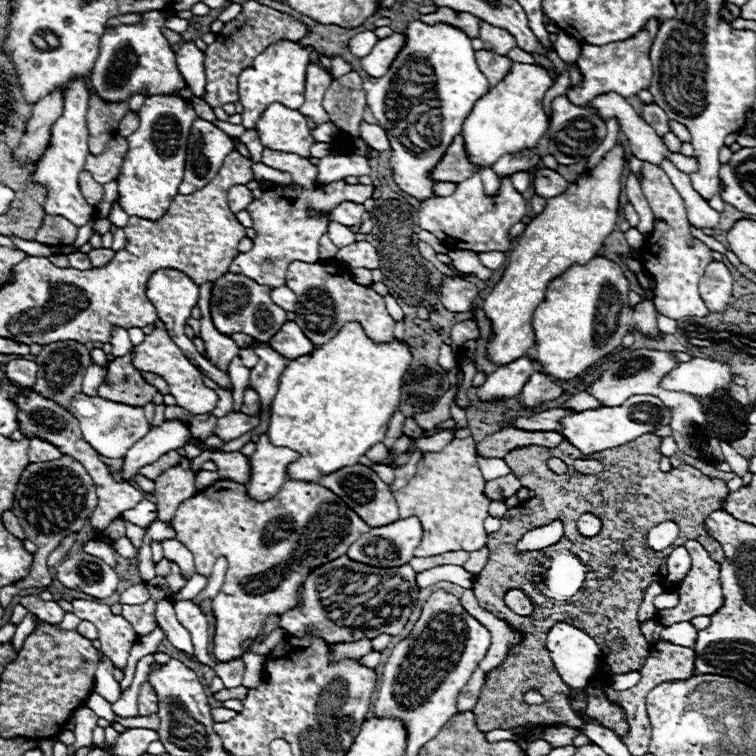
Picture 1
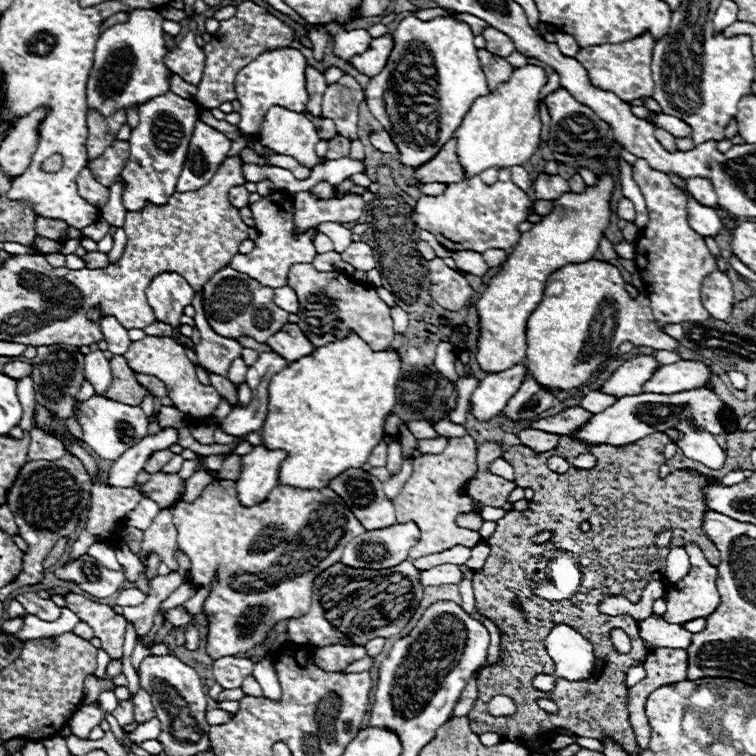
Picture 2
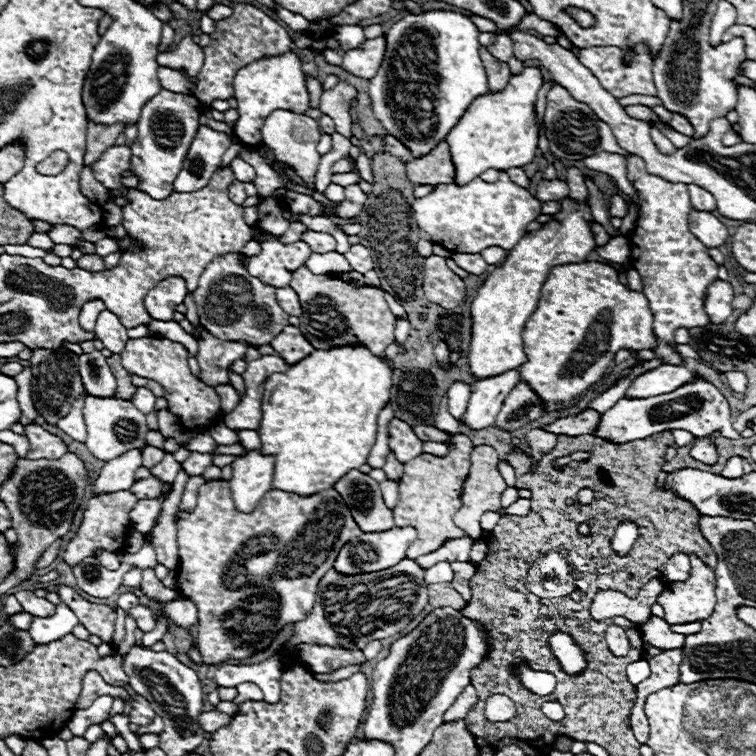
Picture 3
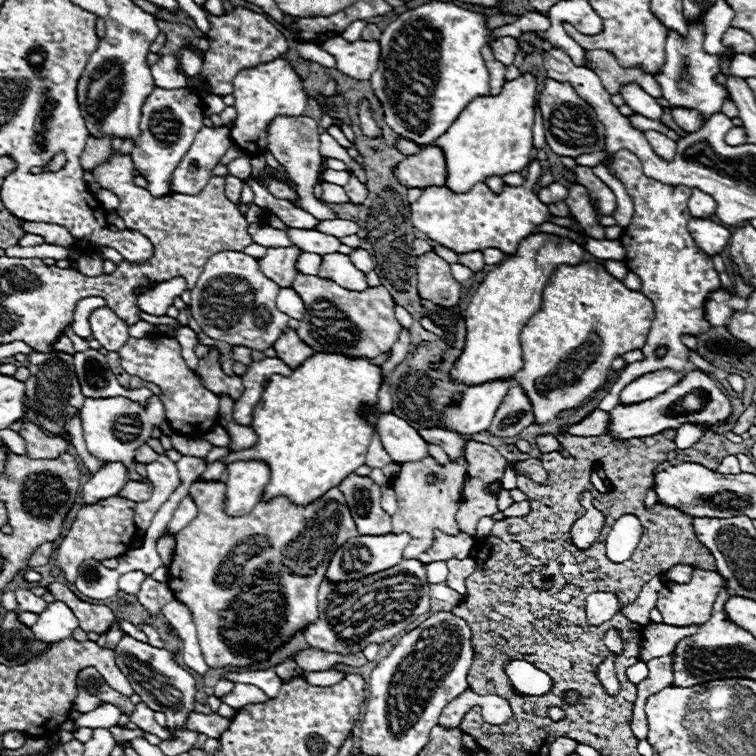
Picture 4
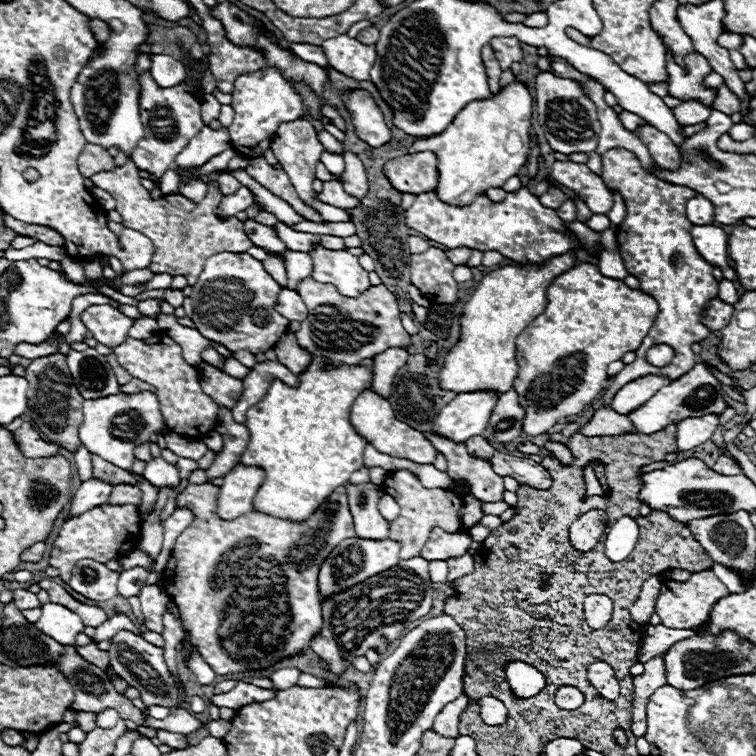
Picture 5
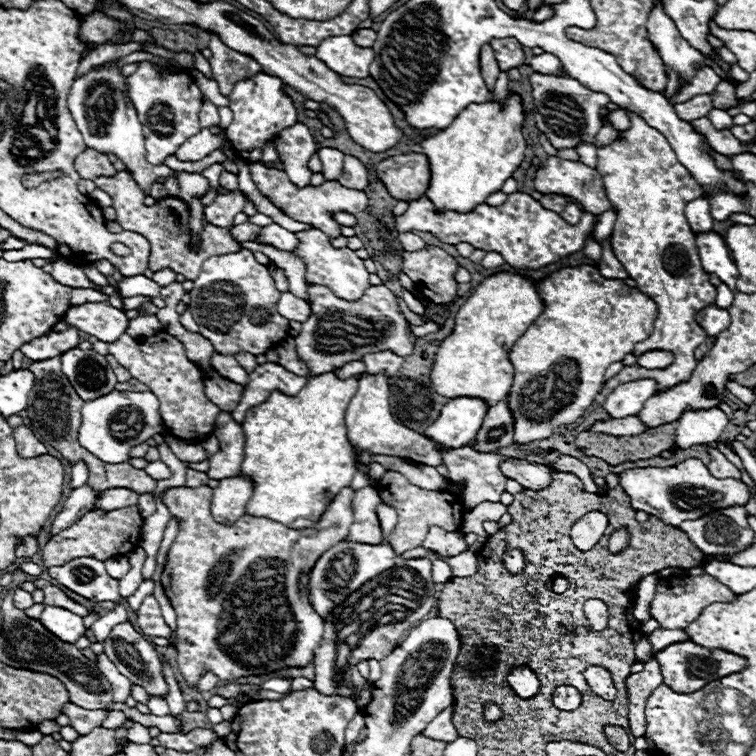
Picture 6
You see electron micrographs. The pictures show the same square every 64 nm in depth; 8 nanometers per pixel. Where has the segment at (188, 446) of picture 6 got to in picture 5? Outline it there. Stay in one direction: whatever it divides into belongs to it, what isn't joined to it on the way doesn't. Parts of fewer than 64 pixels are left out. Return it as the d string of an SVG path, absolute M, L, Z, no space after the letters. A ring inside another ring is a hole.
M166 432L164 434L166 442L168 442L168 448L180 456L180 458L190 458L190 460L200 460L208 448L202 440L192 440L192 438L184 438L180 434L174 434L174 432Z

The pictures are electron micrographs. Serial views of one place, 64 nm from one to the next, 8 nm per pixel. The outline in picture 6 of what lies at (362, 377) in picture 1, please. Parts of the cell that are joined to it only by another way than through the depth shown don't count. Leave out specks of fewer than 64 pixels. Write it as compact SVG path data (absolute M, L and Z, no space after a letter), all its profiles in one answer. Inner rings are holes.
M332 372L310 376L296 396L272 392L270 400L252 408L242 422L246 444L240 474L254 480L246 514L270 518L304 530L318 524L334 496L350 486L356 474L354 450L346 438L344 414L356 394L358 376L338 380Z

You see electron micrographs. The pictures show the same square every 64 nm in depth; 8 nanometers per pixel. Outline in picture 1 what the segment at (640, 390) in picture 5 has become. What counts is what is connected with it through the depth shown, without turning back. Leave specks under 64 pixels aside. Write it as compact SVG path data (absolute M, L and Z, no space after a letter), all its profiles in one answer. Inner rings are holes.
M692 358L688 362L678 364L670 370L660 386L672 392L688 392L688 394L716 394L718 388L728 388L732 380L732 372L728 366L708 358Z

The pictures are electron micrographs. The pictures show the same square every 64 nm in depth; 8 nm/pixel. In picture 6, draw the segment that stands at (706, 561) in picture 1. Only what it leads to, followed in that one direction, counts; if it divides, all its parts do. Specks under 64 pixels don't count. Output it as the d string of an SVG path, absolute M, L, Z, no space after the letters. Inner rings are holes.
M708 574L704 576L666 576L666 578L660 578L648 612L650 612L650 618L658 620L660 628L678 630L678 628L686 628L692 620L696 620L708 604L732 602L734 598L736 594L730 588L726 588L724 584L720 584L716 578Z

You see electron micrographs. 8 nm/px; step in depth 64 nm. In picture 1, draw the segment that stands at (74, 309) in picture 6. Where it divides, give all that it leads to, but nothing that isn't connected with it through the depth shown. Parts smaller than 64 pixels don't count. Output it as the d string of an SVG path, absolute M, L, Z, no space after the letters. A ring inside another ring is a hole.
M112 328L112 338L110 338L110 344L112 344L112 356L126 356L130 350L132 350L132 342L128 338L128 330L124 328Z

